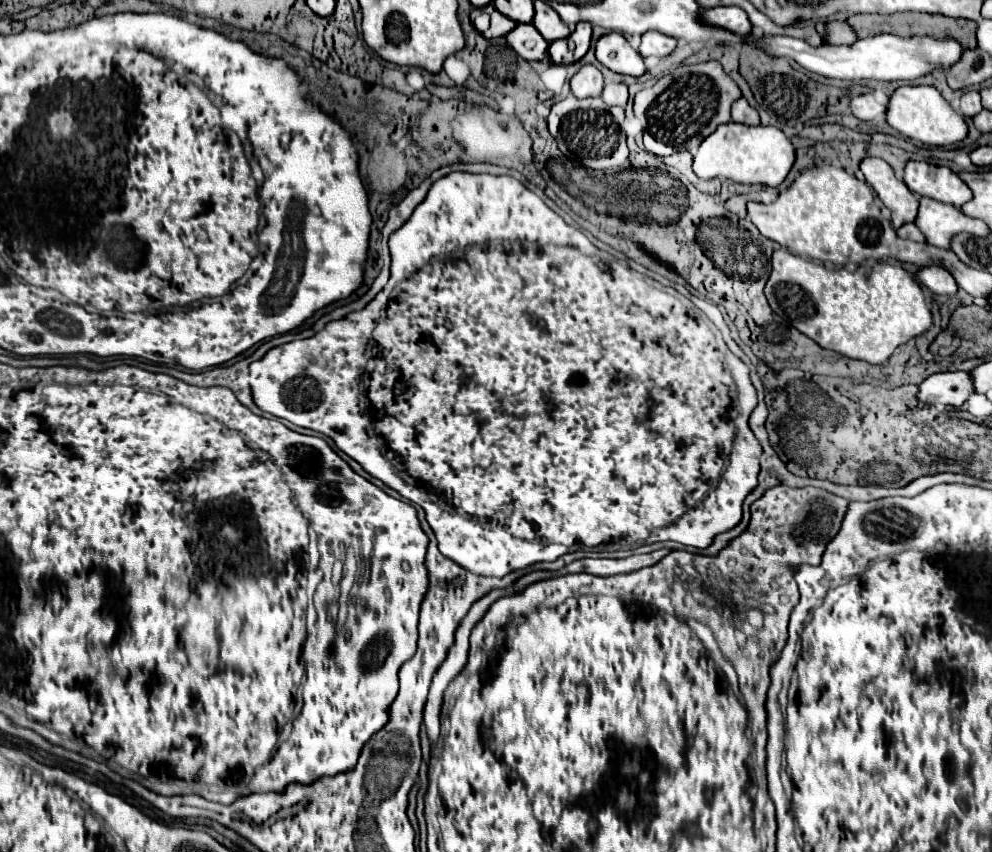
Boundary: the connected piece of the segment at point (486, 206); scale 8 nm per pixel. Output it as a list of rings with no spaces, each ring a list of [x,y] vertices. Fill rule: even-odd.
[[[451,172],[439,178],[429,188],[427,198],[415,208],[411,218],[389,238],[391,278],[385,288],[361,312],[353,312],[343,320],[329,322],[313,338],[295,340],[277,346],[269,350],[261,360],[253,362],[249,368],[253,402],[263,412],[283,418],[295,426],[311,428],[329,436],[339,450],[343,450],[353,460],[357,460],[371,476],[383,480],[387,486],[397,490],[403,498],[411,500],[413,504],[423,506],[427,514],[427,522],[437,536],[441,554],[473,574],[505,576],[513,570],[527,568],[535,562],[557,560],[563,554],[577,552],[577,550],[593,550],[601,544],[605,544],[607,552],[637,548],[641,544],[651,544],[659,540],[675,540],[695,548],[711,546],[717,534],[727,532],[741,522],[743,500],[757,486],[761,446],[747,424],[749,414],[757,404],[757,390],[751,382],[741,382],[741,384],[735,382],[737,374],[749,374],[749,370],[735,354],[731,354],[725,342],[715,340],[715,334],[711,332],[705,314],[677,290],[667,288],[657,280],[635,272],[633,268],[627,266],[627,262],[603,250],[601,254],[595,252],[581,254],[577,248],[559,248],[571,244],[571,238],[575,240],[577,232],[581,230],[569,226],[537,194],[527,190],[519,180],[511,176]],[[361,374],[365,386],[363,398],[367,398],[367,412],[363,410],[365,416],[361,414],[359,408]],[[477,414],[487,416],[485,423],[479,420]],[[493,490],[501,494],[491,496]]]

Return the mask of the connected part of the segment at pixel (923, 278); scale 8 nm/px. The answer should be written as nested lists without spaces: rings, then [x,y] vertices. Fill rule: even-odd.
[[[927,266],[927,268],[923,268],[923,270],[917,272],[917,280],[919,280],[921,284],[925,284],[933,294],[951,296],[951,294],[957,292],[955,278],[953,278],[945,268]]]

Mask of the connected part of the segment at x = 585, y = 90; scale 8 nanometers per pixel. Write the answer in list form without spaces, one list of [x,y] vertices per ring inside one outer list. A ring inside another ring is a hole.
[[[593,64],[583,66],[583,68],[571,78],[571,92],[573,92],[577,98],[599,96],[601,90],[603,90],[603,74],[601,74]]]

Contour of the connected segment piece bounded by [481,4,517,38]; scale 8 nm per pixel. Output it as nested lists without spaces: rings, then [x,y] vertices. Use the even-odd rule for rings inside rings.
[[[487,4],[485,8],[481,8],[481,12],[489,14],[489,28],[483,32],[483,36],[487,36],[487,38],[499,38],[503,34],[509,34],[517,26],[517,22],[513,22],[511,18],[497,12],[493,4]]]

